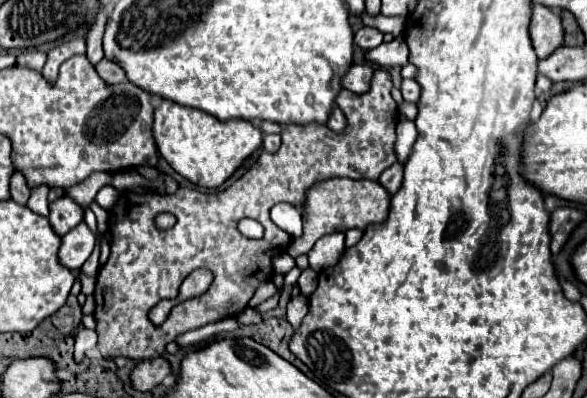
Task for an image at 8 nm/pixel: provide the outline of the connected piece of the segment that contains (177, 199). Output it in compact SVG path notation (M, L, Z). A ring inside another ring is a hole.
M378 70L372 78L372 90L368 94L354 94L350 90L342 90L336 98L338 108L346 116L346 130L342 134L334 134L326 126L316 126L316 122L310 122L310 126L284 126L282 128L282 146L278 152L266 152L262 150L256 162L226 190L214 192L214 194L200 194L192 188L178 188L174 194L158 196L158 194L136 194L136 192L124 192L120 194L110 214L110 232L112 232L112 246L110 246L110 258L108 266L104 264L98 272L96 282L96 334L98 334L98 350L104 358L118 358L128 356L134 360L150 360L164 352L164 344L174 340L174 336L200 328L204 324L222 320L222 318L234 318L240 314L248 300L252 298L254 290L260 282L266 282L272 278L272 258L276 254L286 252L290 244L290 236L280 230L270 220L270 208L278 202L288 202L296 208L302 208L306 190L322 178L334 178L334 176L350 176L354 180L378 180L378 176L390 168L396 162L394 152L394 138L396 138L396 116L398 106L390 96L392 80L388 72ZM160 212L170 212L176 216L176 226L168 230L160 230L154 224L154 218ZM240 218L254 218L264 226L264 236L260 240L250 240L238 232L238 220ZM196 268L208 268L214 274L212 286L190 300L184 300L176 304L168 316L168 320L158 328L154 326L146 316L150 308L160 302L162 298L174 300L180 292L180 284L184 278L196 270Z

